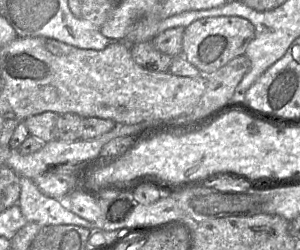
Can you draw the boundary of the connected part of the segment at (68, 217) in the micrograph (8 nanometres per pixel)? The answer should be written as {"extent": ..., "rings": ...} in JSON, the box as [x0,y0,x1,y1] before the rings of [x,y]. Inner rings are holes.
{"extent":[17,177,93,229],"rings":[[[20,177],[20,197],[17,205],[29,223],[46,225],[77,225],[93,229],[93,223],[66,209],[59,199],[44,195],[33,179]]]}

